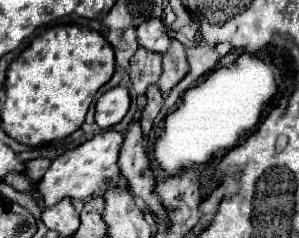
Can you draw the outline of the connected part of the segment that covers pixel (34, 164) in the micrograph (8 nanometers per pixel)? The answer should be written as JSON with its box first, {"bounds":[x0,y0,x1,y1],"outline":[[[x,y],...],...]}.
{"bounds":[27,158,51,182],"outline":[[[35,158],[35,160],[29,160],[29,162],[27,162],[27,176],[29,176],[33,182],[39,182],[39,178],[45,176],[49,164],[51,164],[49,158]]]}

